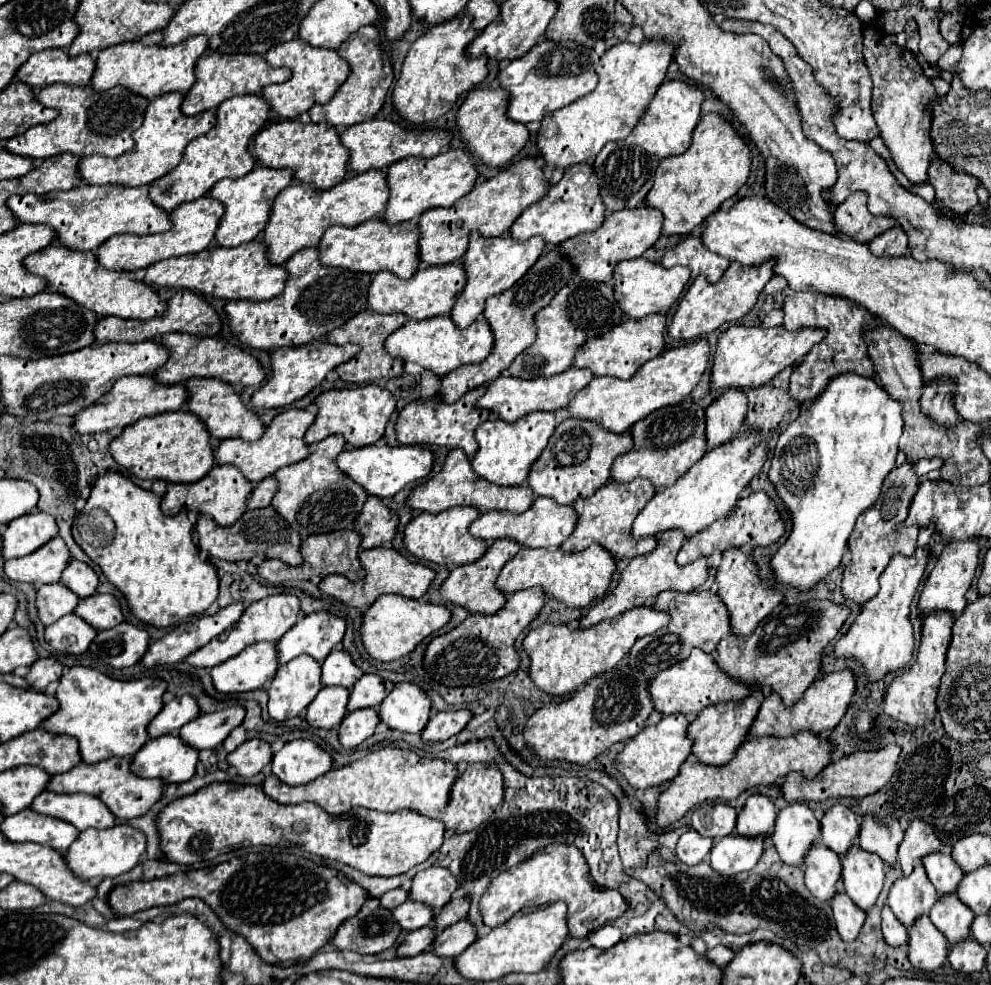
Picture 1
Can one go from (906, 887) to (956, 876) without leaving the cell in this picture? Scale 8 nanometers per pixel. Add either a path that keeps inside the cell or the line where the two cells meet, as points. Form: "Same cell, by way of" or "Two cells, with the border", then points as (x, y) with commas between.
Two cells, with the border (921, 864), (923, 864), (926, 875), (932, 882), (932, 885), (934, 885), (939, 896)

